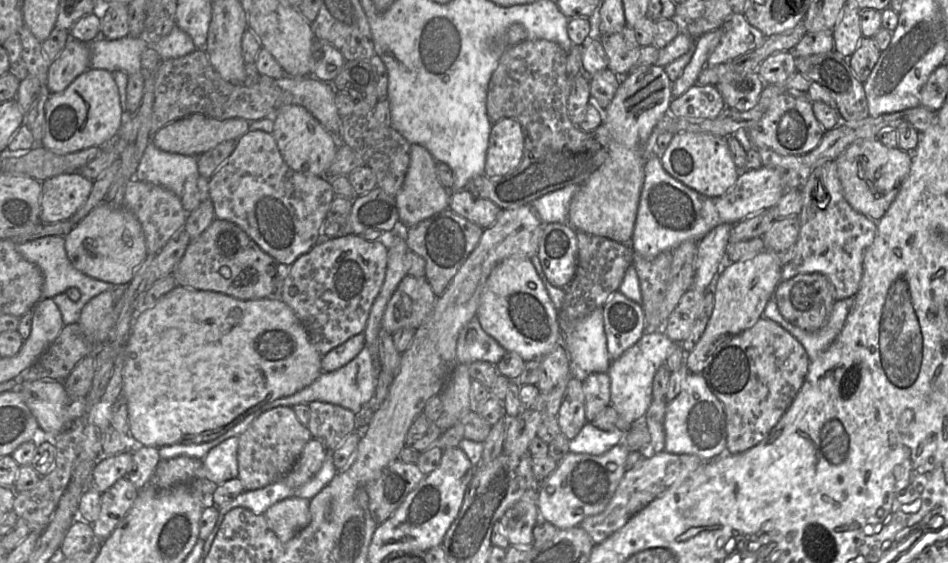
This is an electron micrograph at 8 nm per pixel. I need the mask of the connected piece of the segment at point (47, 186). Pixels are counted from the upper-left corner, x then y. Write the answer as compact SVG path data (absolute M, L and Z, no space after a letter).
M64 173L43 181L41 222L56 223L70 219L88 199L93 183L80 173Z

